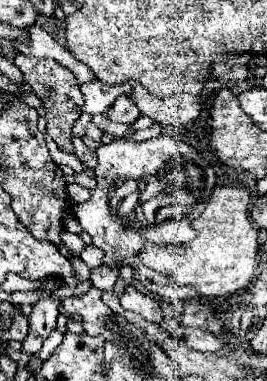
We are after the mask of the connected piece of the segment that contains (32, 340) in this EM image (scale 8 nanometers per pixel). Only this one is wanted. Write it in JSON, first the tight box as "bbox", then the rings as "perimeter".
{"bbox":[22,298,60,354],"perimeter":[[[40,298],[34,304],[34,310],[30,314],[30,332],[22,340],[22,352],[34,354],[42,348],[42,342],[48,338],[48,334],[56,328],[60,300],[58,298]]]}

